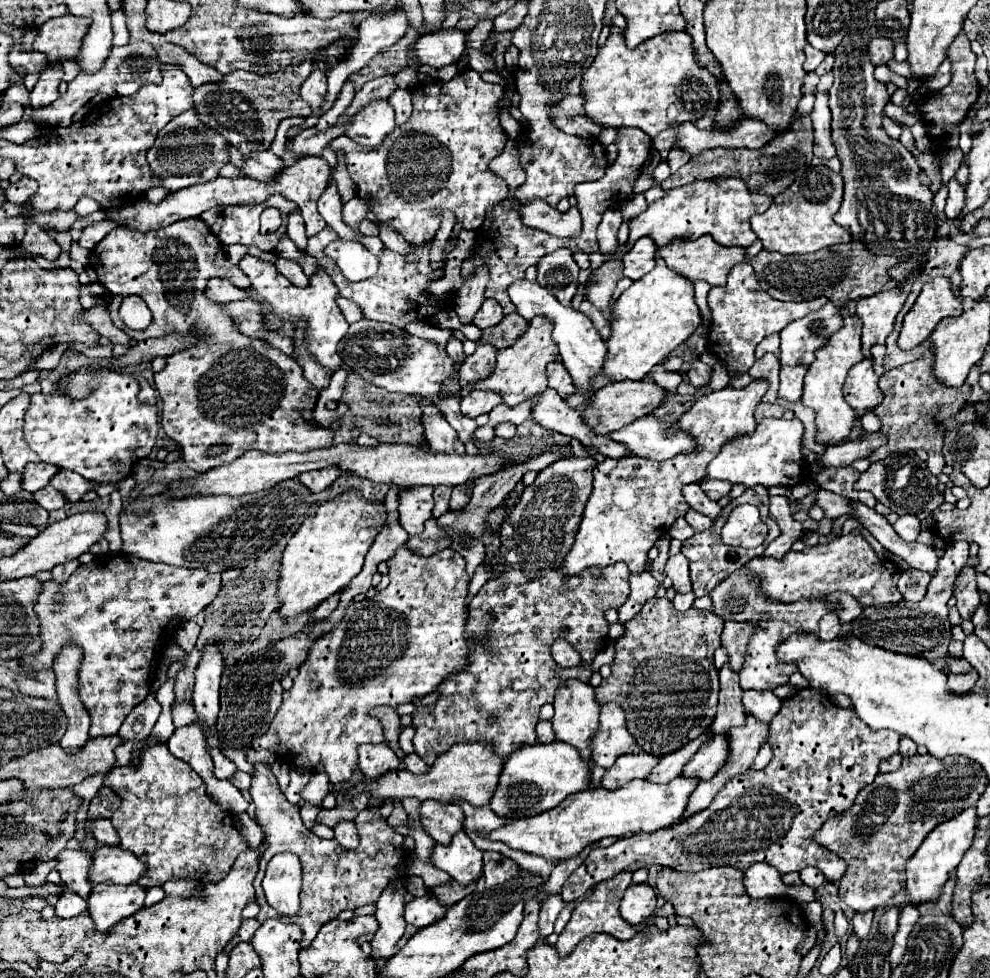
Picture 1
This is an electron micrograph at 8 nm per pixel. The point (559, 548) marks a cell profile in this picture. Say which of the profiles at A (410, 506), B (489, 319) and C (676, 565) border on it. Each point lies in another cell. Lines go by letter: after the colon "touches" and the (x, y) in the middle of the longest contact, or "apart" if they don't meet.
A: apart
B: apart
C: apart

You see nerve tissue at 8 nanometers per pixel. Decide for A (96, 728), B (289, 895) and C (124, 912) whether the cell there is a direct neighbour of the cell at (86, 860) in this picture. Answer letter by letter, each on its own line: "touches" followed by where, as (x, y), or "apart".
A: apart
B: apart
C: touches (90, 892)

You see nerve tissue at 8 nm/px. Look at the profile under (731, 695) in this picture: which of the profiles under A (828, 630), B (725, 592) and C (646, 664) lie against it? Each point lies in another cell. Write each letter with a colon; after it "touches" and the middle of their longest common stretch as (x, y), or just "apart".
A: apart
B: touches (739, 681)
C: touches (717, 699)

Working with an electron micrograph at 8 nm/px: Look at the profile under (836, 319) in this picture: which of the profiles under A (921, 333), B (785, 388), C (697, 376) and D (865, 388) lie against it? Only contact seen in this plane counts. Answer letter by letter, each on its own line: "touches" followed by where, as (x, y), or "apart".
A: apart
B: touches (795, 365)
C: apart
D: apart

